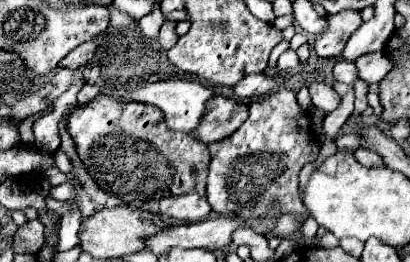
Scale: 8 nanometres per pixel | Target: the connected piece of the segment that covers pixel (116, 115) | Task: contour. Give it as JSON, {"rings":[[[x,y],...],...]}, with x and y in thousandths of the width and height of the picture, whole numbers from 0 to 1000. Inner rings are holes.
{"rings":[[[244,355],[171,431],[161,492],[185,546],[190,599],[210,630],[220,676],[254,737],[278,744],[302,775],[356,775],[366,760],[473,729],[502,744],[512,630],[507,561],[459,508],[410,492],[400,477],[400,439],[376,401],[293,385]]]}

